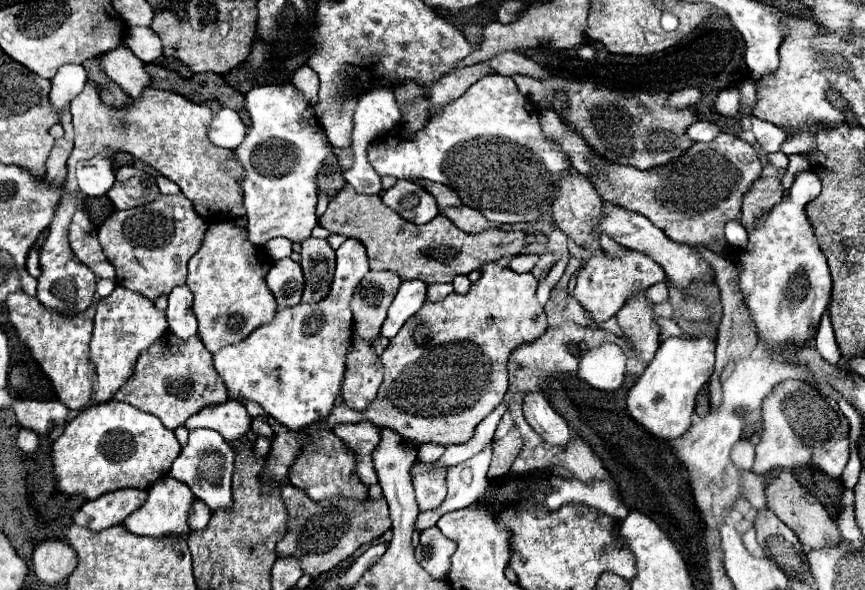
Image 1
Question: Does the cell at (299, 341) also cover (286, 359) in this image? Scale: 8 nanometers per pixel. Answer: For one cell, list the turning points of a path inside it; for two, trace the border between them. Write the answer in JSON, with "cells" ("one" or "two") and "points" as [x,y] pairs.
{"cells":"one","points":[[296,351]]}

